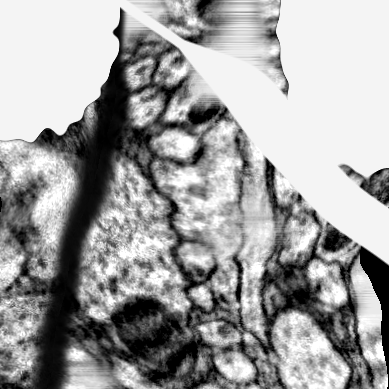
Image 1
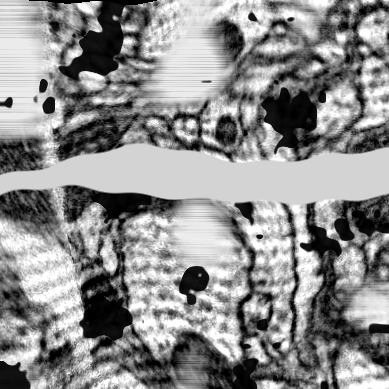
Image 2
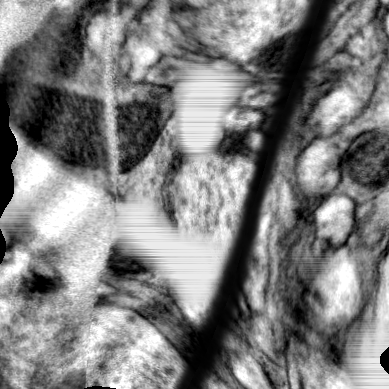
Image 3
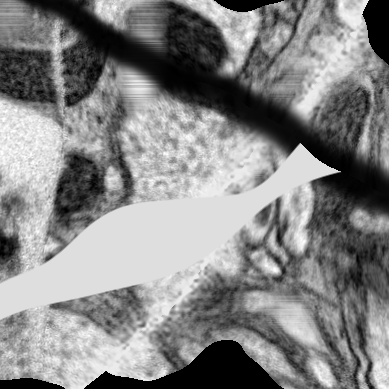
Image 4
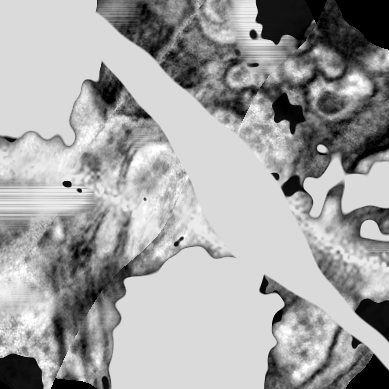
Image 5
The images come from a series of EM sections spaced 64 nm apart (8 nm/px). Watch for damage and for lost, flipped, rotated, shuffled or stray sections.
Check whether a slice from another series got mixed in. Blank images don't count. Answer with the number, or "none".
none

